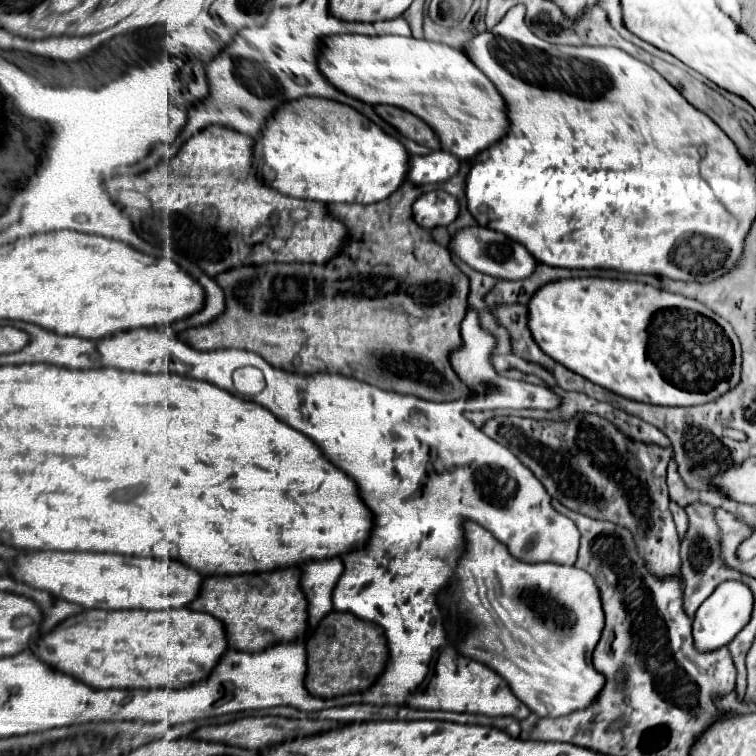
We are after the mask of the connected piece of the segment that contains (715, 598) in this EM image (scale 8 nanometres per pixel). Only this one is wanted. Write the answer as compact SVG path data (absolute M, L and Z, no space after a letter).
M733 580L719 584L719 588L695 612L695 620L693 620L695 648L699 652L711 652L727 646L737 636L737 632L749 622L751 608L753 608L753 594L745 584L733 582Z

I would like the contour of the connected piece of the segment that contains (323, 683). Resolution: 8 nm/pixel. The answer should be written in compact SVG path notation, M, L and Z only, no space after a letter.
M329 612L307 640L305 688L313 696L335 698L369 688L383 672L389 658L385 632L379 624L357 618L351 612Z

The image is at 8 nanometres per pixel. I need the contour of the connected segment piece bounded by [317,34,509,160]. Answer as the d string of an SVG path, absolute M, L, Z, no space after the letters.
M337 34L323 40L317 66L329 84L359 102L391 104L423 118L439 136L441 150L461 160L473 158L507 134L509 122L497 88L461 50L445 44L405 36Z

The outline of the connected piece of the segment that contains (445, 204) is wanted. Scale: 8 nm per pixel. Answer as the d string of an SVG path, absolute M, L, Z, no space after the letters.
M431 190L419 196L413 204L413 216L415 222L423 228L433 228L433 226L447 226L449 222L455 220L457 216L457 200L443 192L443 190Z

